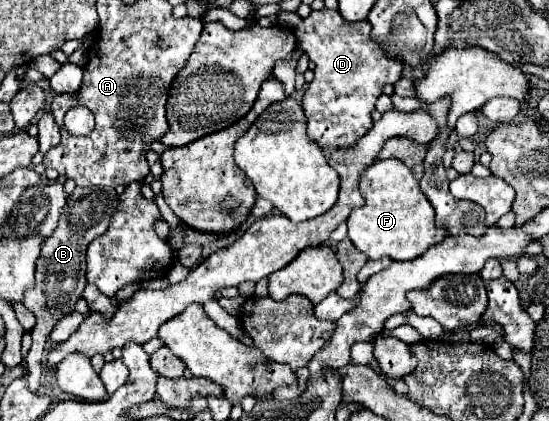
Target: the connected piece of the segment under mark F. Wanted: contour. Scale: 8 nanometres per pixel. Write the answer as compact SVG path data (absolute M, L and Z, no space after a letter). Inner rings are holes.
M401 160L373 162L367 170L363 170L359 188L365 204L349 214L347 236L369 260L379 260L383 256L393 260L413 260L429 246L435 246L445 238L445 232L435 226L435 212L431 202L425 198L419 182Z

